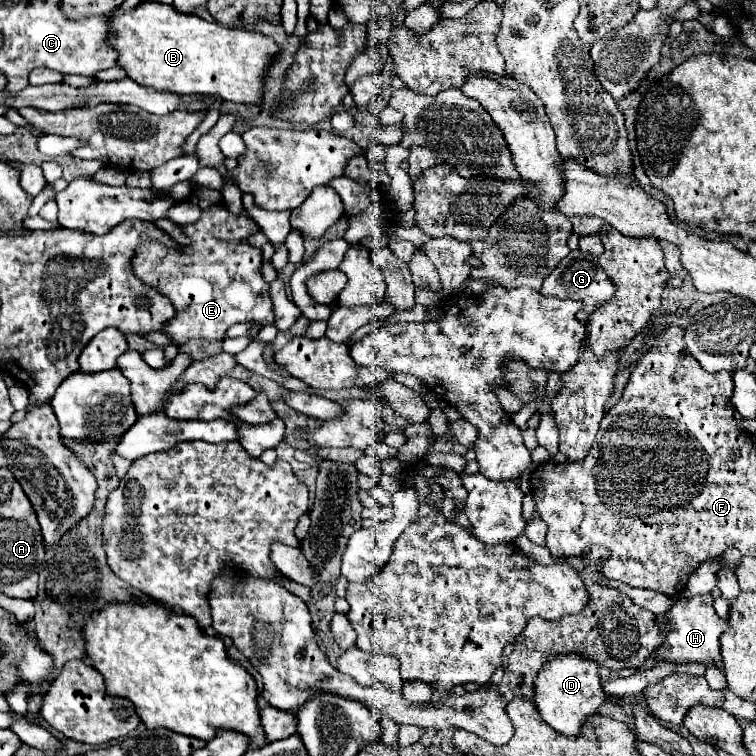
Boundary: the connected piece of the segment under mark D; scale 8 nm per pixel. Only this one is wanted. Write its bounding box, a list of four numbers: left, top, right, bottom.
[534,652,610,736]

